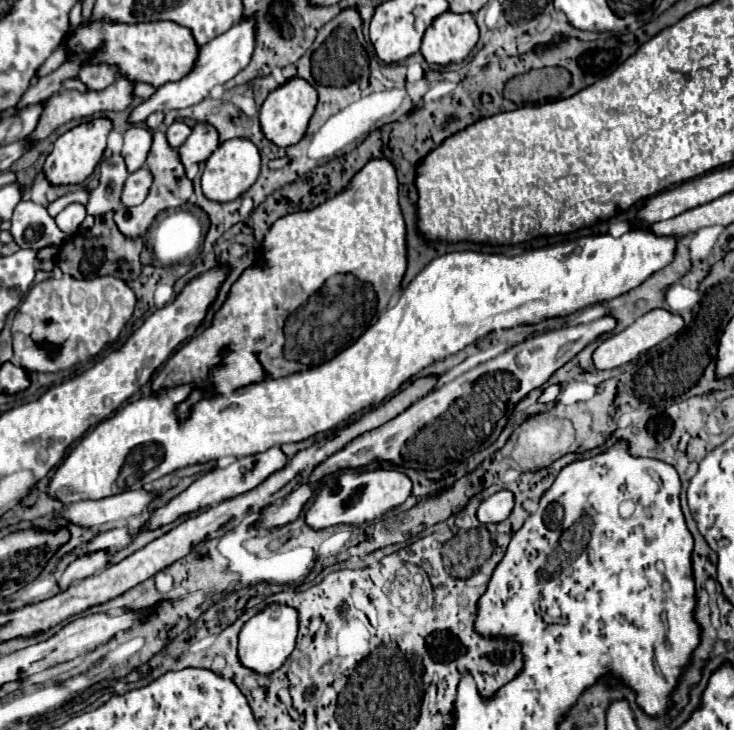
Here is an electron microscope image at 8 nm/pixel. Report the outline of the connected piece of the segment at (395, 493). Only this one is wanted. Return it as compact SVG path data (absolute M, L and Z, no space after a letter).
M359 468L359 470L337 470L333 474L327 474L325 478L319 480L319 488L315 490L307 510L305 510L305 524L311 530L325 530L329 526L337 526L337 524L363 524L363 522L371 522L375 518L381 518L387 510L403 504L409 494L411 494L411 478L399 470L391 470L391 468Z

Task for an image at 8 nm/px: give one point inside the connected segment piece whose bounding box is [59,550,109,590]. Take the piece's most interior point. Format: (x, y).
(84, 566)

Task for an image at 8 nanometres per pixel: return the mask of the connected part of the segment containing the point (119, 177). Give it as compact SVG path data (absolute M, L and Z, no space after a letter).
M119 154L105 158L101 162L99 186L91 192L91 198L87 204L87 214L101 216L111 210L117 210L121 206L121 188L127 176L129 172Z

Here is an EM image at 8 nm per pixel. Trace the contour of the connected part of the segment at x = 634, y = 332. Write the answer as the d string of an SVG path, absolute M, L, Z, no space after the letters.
M657 308L657 310L651 310L647 312L645 316L637 318L629 328L625 328L623 332L619 334L613 334L611 338L607 338L605 342L599 344L599 348L593 352L593 366L597 370L609 370L609 368L617 368L617 366L623 366L627 362L631 362L633 358L637 358L641 352L657 346L659 342L663 342L665 338L669 338L671 334L677 334L681 328L685 326L683 318L679 314L673 314L669 310L663 310L663 308Z

